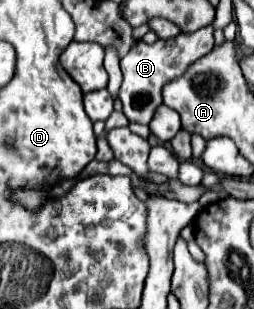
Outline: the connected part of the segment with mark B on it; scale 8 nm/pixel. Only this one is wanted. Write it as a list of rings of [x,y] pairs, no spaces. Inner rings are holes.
[[[205,26],[197,32],[181,32],[175,38],[169,40],[157,40],[153,44],[147,44],[143,40],[137,40],[133,48],[127,52],[127,56],[121,58],[121,72],[123,72],[123,84],[119,90],[119,98],[123,102],[123,114],[131,122],[149,124],[153,112],[163,104],[161,100],[161,88],[169,84],[169,80],[175,80],[187,68],[199,60],[201,56],[209,54],[213,50],[213,26]]]

